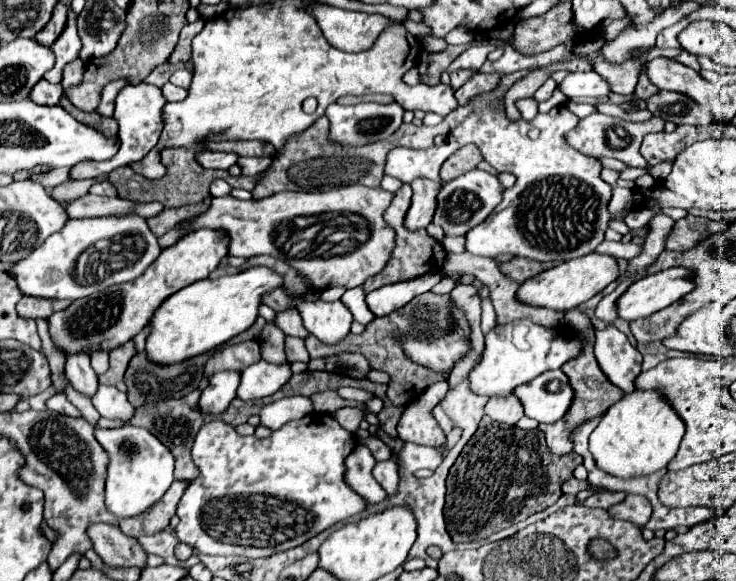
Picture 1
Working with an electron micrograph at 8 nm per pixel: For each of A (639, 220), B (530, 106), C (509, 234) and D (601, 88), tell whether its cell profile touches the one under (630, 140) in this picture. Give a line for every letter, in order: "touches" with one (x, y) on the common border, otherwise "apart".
A: apart
B: apart
C: touches (574, 147)
D: apart

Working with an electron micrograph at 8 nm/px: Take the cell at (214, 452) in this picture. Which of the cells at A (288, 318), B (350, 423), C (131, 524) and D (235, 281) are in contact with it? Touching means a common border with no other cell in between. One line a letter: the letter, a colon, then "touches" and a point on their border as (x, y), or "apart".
A: apart
B: touches (341, 425)
C: touches (181, 497)
D: apart

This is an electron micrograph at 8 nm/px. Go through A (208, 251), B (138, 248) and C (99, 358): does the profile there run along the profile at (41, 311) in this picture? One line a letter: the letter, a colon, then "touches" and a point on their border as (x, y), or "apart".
A: touches (59, 311)
B: touches (47, 298)
C: apart

